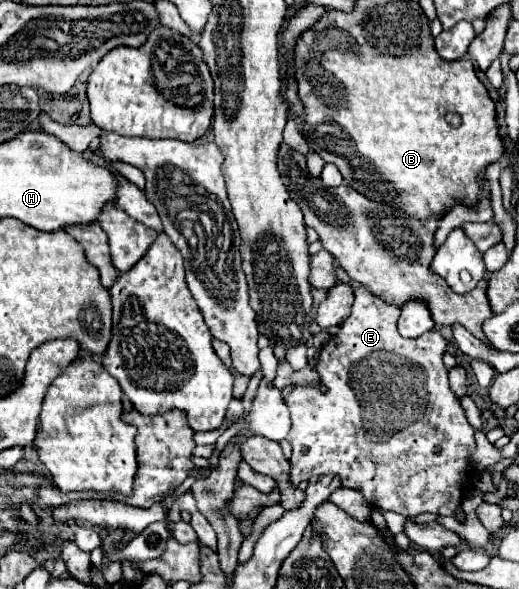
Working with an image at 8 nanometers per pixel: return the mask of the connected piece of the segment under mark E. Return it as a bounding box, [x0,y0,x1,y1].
[286,284,476,518]

